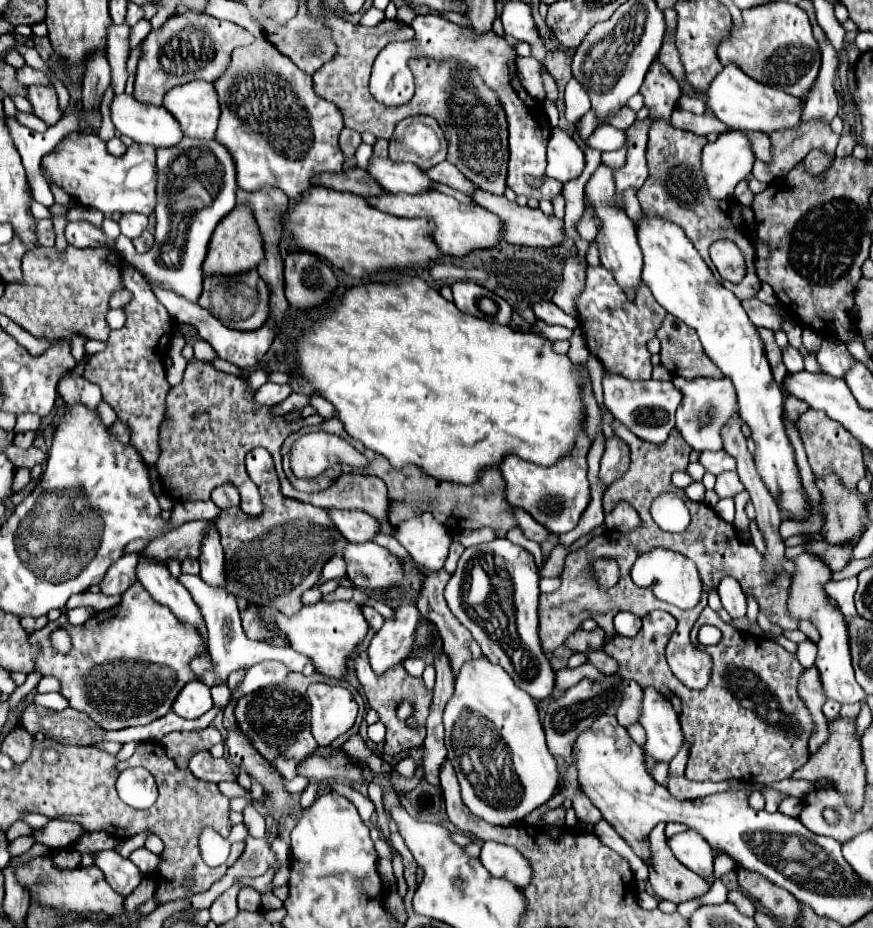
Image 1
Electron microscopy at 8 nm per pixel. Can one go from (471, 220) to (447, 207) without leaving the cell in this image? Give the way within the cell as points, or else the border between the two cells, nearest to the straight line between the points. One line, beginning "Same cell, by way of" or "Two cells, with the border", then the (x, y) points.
Same cell, by way of (457, 218)

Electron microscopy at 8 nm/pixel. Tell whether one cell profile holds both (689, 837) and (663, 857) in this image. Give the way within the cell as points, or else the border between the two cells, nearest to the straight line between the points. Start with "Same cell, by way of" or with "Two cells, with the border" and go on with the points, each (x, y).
Two cells, with the border (668, 839), (667, 844), (675, 858), (683, 866), (686, 866), (689, 870), (705, 879)

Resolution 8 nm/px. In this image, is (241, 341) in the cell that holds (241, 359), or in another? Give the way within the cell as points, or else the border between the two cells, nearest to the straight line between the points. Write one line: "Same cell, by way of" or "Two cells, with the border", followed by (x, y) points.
Same cell, by way of (240, 350)

